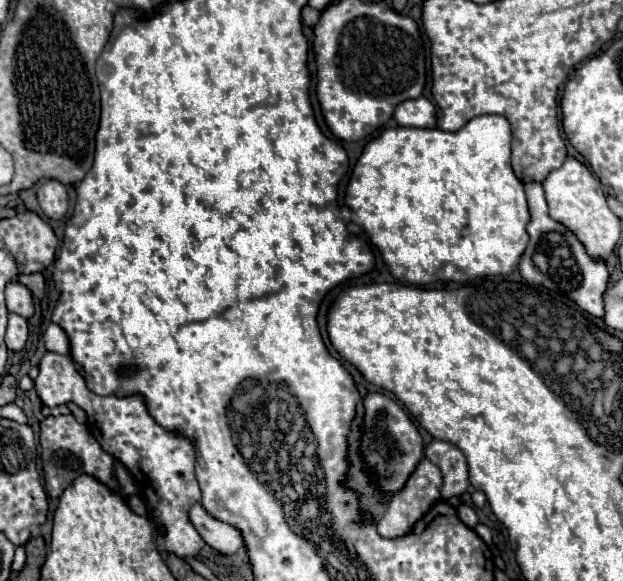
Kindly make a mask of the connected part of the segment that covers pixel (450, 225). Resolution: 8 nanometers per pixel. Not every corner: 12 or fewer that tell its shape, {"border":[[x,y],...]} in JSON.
{"border":[[510,125],[390,127],[344,201],[407,285],[516,269]]}

